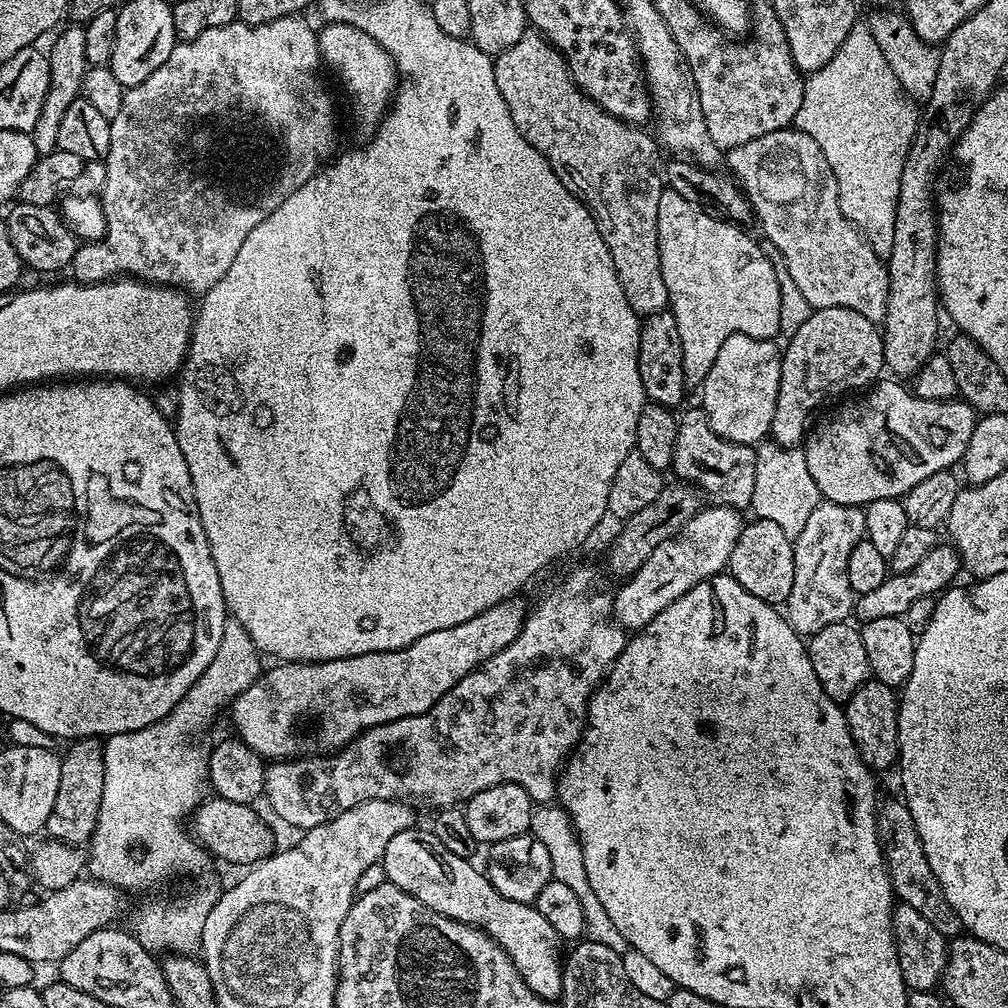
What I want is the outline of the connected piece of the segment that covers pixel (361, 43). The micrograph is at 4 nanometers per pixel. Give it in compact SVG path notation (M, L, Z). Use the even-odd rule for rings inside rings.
M328 22L319 29L320 55L323 63L344 83L348 96L352 99L352 108L356 111L356 120L368 131L375 133L376 125L384 119L396 94L398 73L392 55L381 46L373 36L366 34L353 24Z

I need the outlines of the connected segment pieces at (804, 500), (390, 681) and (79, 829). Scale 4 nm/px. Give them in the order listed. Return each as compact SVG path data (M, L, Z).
M766 440L757 445L754 498L751 511L759 519L777 523L786 536L795 540L806 526L807 519L822 502L817 483L810 475L805 454L799 447L784 448L776 441Z
M513 598L482 610L482 614L470 618L470 622L458 622L458 626L434 630L434 634L422 634L422 638L410 642L410 646L393 652L371 652L337 660L277 663L277 668L269 672L267 669L230 705L235 735L272 762L335 754L368 728L430 710L459 680L466 678L466 674L476 671L494 654L506 650L506 646L518 638L525 615L523 602L520 598Z
M77 738L67 748L68 753L63 753L60 761L62 775L58 778L58 795L54 797L54 806L50 809L46 832L53 840L84 846L91 841L102 806L104 746L96 738Z

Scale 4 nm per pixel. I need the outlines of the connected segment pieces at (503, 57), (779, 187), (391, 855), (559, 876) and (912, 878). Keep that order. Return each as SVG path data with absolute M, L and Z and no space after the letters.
M525 30L522 38L518 38L518 42L514 42L514 46L510 46L510 50L506 50L495 57L494 82L498 86L498 91L502 94L502 98L506 98L506 106L510 110L510 118L514 118L514 126L520 131L522 138L526 138L526 142L530 142L530 146L534 146L534 150L542 153L546 158L546 162L550 162L554 174L558 174L558 178L566 186L566 190L573 192L585 204L589 212L595 216L596 225L602 234L602 242L606 242L606 246L610 250L610 258L614 258L614 270L618 274L618 282L622 282L622 294L626 294L626 302L630 302L630 306L635 310L636 315L641 318L655 312L665 311L668 308L668 295L666 294L666 282L662 282L662 266L660 265L660 255L658 254L658 198L662 198L666 187L666 180L662 175L662 160L660 164L662 149L655 135L643 127L627 124L626 121L620 120L616 116L611 116L609 112L602 110L602 106L595 104L574 82L574 78L568 69L568 64L564 61L563 56L560 55L560 51L545 36L540 35L535 30Z
M793 126L774 130L770 134L762 134L762 138L744 140L742 146L727 149L726 164L727 167L732 167L733 173L731 172L731 175L738 181L744 195L752 204L752 211L758 221L758 228L760 224L765 238L780 251L781 258L788 263L788 276L792 279L793 286L800 291L801 298L809 304L807 307L815 310L842 306L850 310L858 310L858 314L862 314L862 318L870 318L877 322L883 321L886 314L886 302L888 301L888 265L882 257L874 254L874 250L868 245L862 233L842 214L842 206L838 202L838 182L834 178L834 170L830 170L830 162L826 162L826 154L822 154L822 146L818 146L818 142L814 142L814 138L810 138L810 134L806 134L802 129Z
M413 826L394 834L387 843L382 863L387 881L422 902L428 909L451 920L474 925L488 936L514 962L530 990L544 1000L555 1001L563 993L562 941L554 926L546 921L535 905L502 898L489 882L487 873L443 846L429 829Z
M556 802L536 804L530 814L528 832L535 836L538 842L542 842L542 846L546 846L553 880L562 882L568 889L574 890L574 895L582 906L584 936L594 942L602 942L602 946L610 946L610 950L615 952L627 952L629 946L626 938L622 938L622 930L618 930L618 926L610 922L610 914L606 914L602 902L598 902L598 894L594 894L594 889L590 886L590 878L586 878L586 862L582 858L580 838L576 835L576 827L573 826L568 813Z
M903 799L879 801L876 833L895 899L906 906L914 906L914 910L918 910L918 914L922 914L922 918L926 918L926 922L930 922L930 926L934 926L934 930L944 937L961 935L962 925L958 914L954 914L950 902L946 902L946 894L942 894L942 886L938 878L934 878L930 862L926 862L926 850L922 850L922 838L918 838L918 826L914 826L914 814L910 814Z

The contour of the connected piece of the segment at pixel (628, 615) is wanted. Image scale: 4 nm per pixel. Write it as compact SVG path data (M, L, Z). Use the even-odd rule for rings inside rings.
M701 507L674 538L657 546L639 570L621 583L624 585L612 597L613 620L625 630L645 628L651 620L658 618L658 614L662 614L662 610L666 610L666 606L670 606L670 602L682 598L686 590L698 586L698 582L721 575L728 567L734 542L738 542L742 527L740 516L741 513L734 508Z

